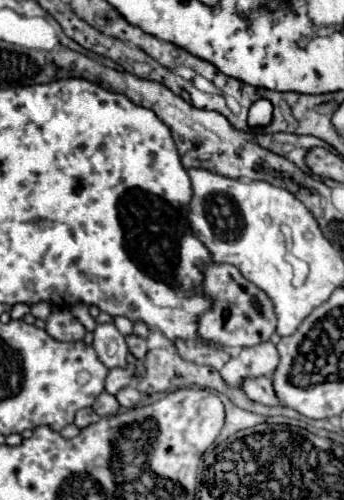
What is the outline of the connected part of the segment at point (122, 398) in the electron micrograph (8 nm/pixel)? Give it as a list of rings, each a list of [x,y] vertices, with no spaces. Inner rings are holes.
[[[127,386],[127,388],[119,390],[115,396],[117,396],[117,400],[119,400],[119,404],[123,408],[135,408],[139,404],[139,400],[141,400],[141,394],[139,394],[139,390],[135,386]]]

